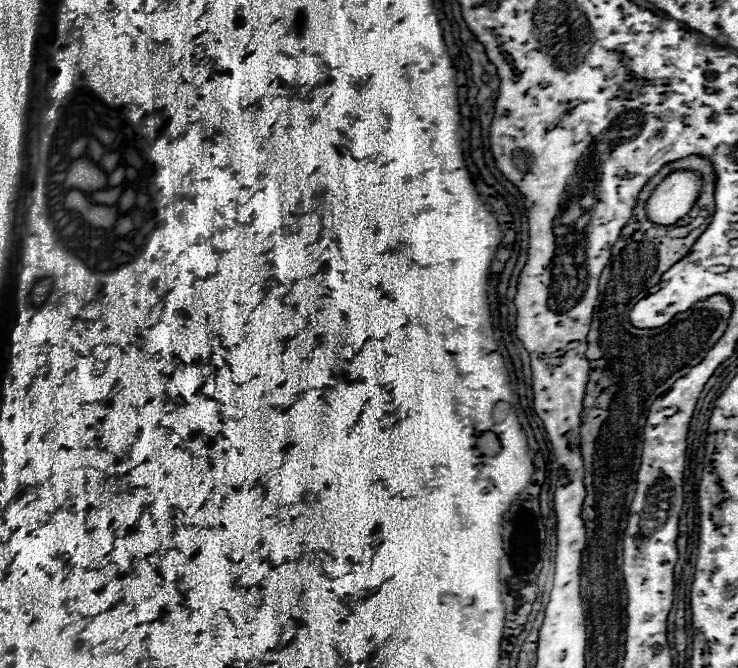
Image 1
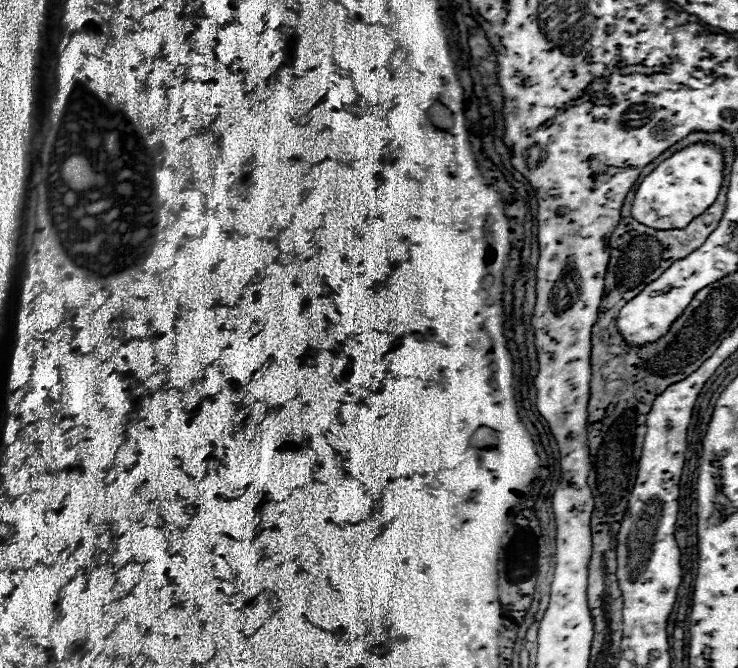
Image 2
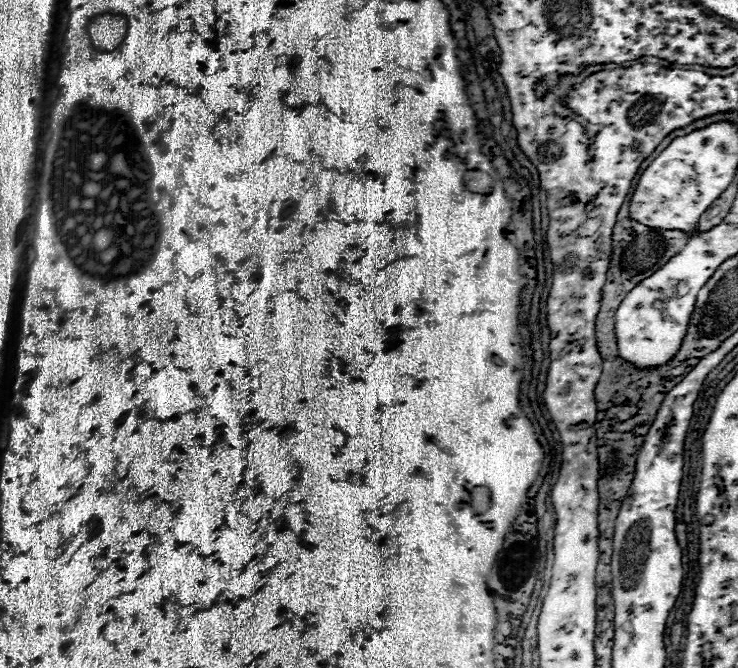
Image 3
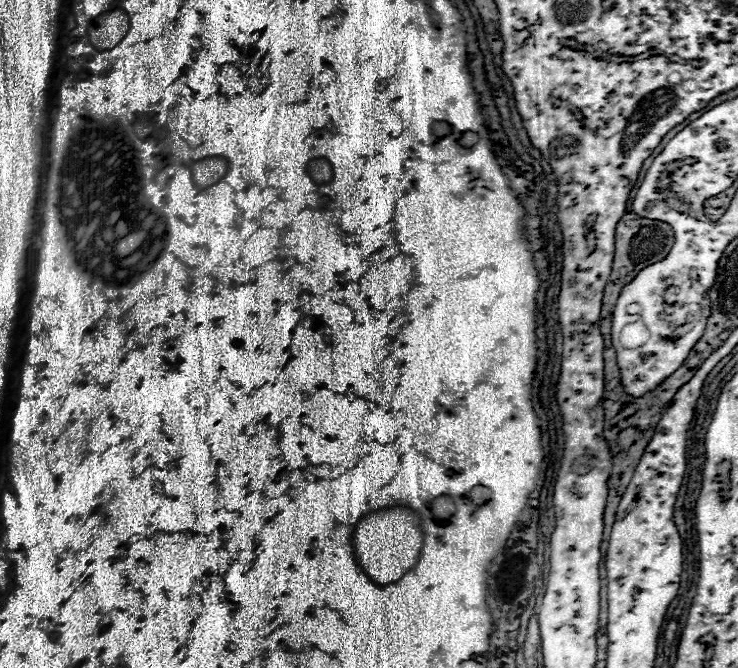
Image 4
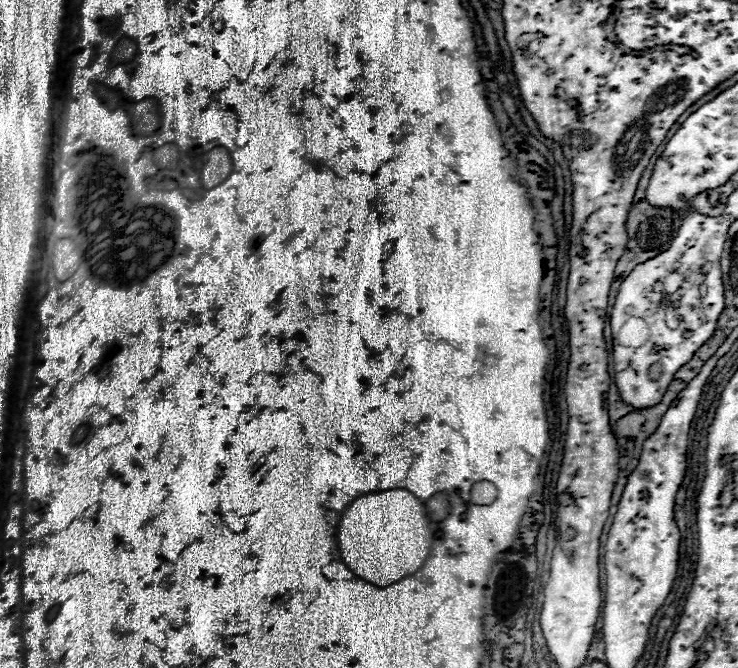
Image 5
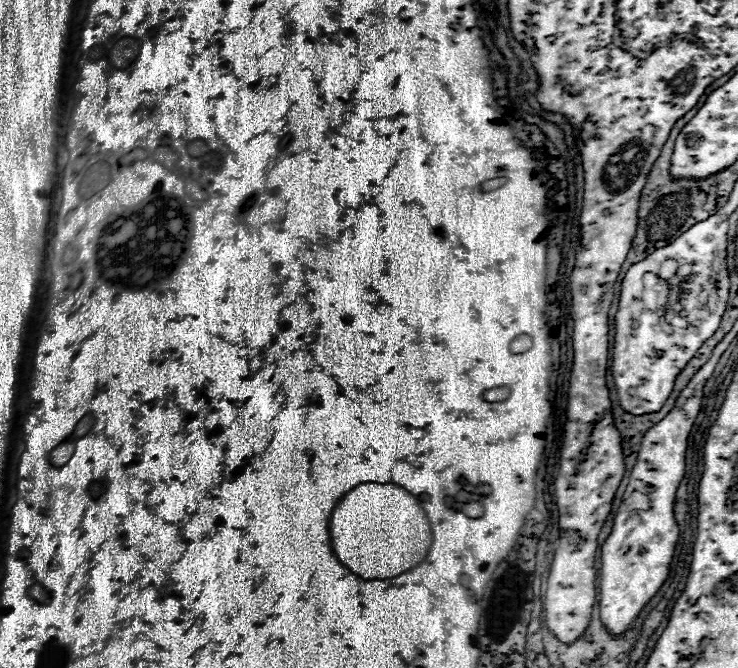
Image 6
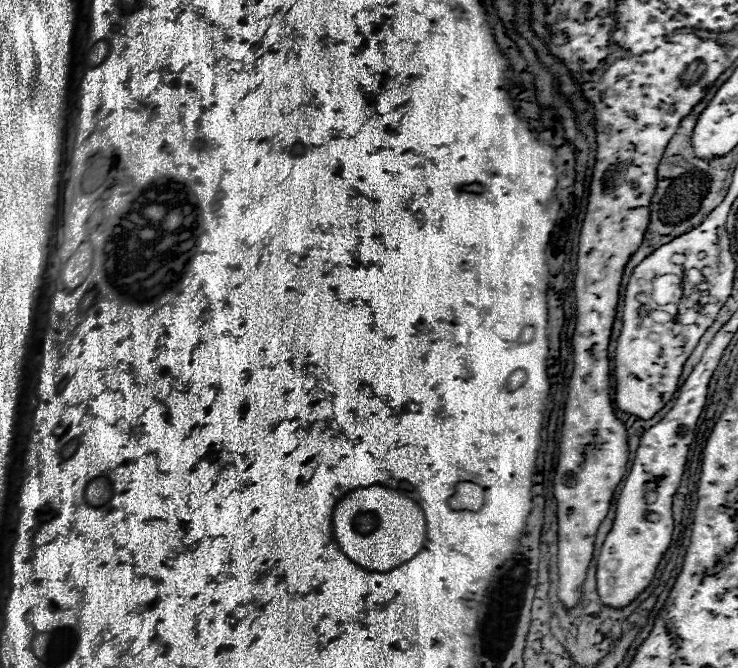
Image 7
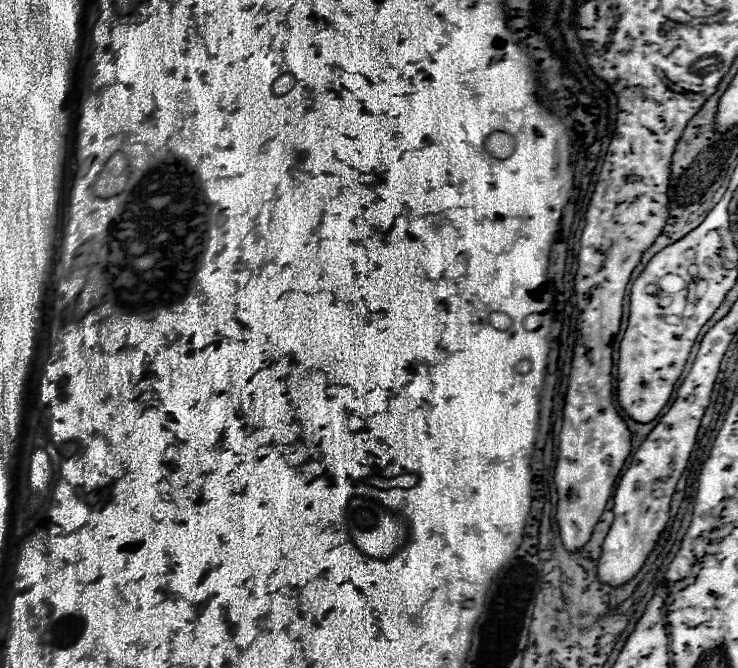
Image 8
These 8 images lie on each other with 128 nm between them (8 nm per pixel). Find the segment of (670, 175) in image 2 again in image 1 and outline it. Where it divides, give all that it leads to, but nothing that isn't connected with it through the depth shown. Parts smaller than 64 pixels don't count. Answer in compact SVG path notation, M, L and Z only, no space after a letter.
M674 172L647 200L646 217L655 224L669 226L686 216L702 188L702 174Z

